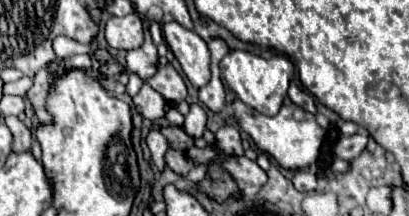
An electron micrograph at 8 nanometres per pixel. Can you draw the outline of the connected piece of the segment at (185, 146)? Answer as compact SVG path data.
M175 126L175 128L161 128L161 132L167 136L171 148L175 148L175 150L183 150L185 152L185 150L189 150L193 146L193 138L189 134L185 134L185 130L179 128L179 126Z

